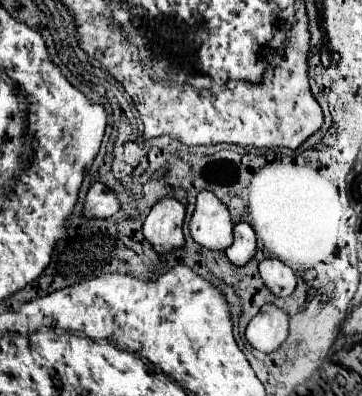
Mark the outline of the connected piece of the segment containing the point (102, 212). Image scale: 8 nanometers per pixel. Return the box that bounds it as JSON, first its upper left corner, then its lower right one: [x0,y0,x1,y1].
[82,183,120,219]

